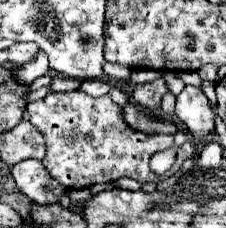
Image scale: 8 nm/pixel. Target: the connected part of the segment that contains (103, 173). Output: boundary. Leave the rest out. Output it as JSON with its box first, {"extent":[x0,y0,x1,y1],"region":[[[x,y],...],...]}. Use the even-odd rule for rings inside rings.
{"extent":[26,92,194,188],"region":[[[82,92],[48,94],[38,102],[30,102],[26,110],[30,112],[30,122],[42,132],[46,140],[46,156],[42,158],[42,166],[66,188],[88,188],[98,182],[116,182],[124,176],[134,178],[140,184],[158,184],[180,172],[182,164],[194,154],[194,146],[186,142],[182,148],[178,148],[176,162],[170,172],[162,176],[154,174],[148,166],[152,154],[172,148],[174,138],[164,134],[146,136],[128,128],[120,116],[120,106],[114,104],[110,96],[92,98]]]}

